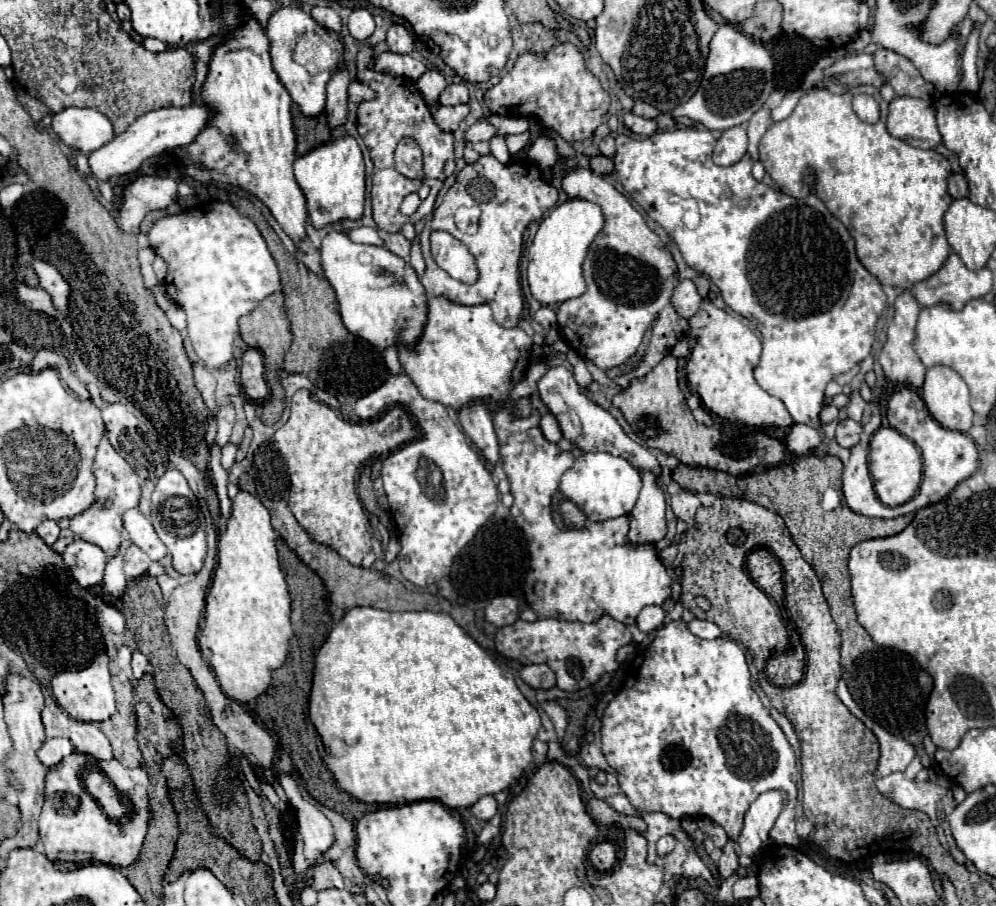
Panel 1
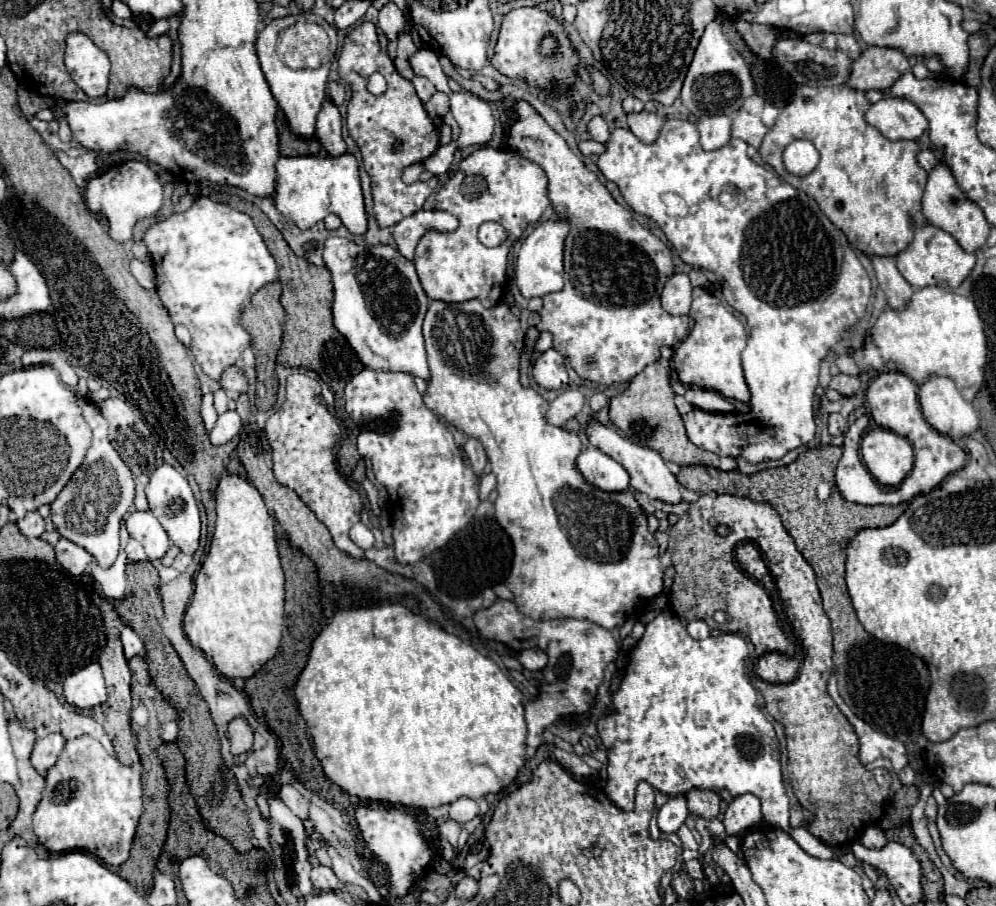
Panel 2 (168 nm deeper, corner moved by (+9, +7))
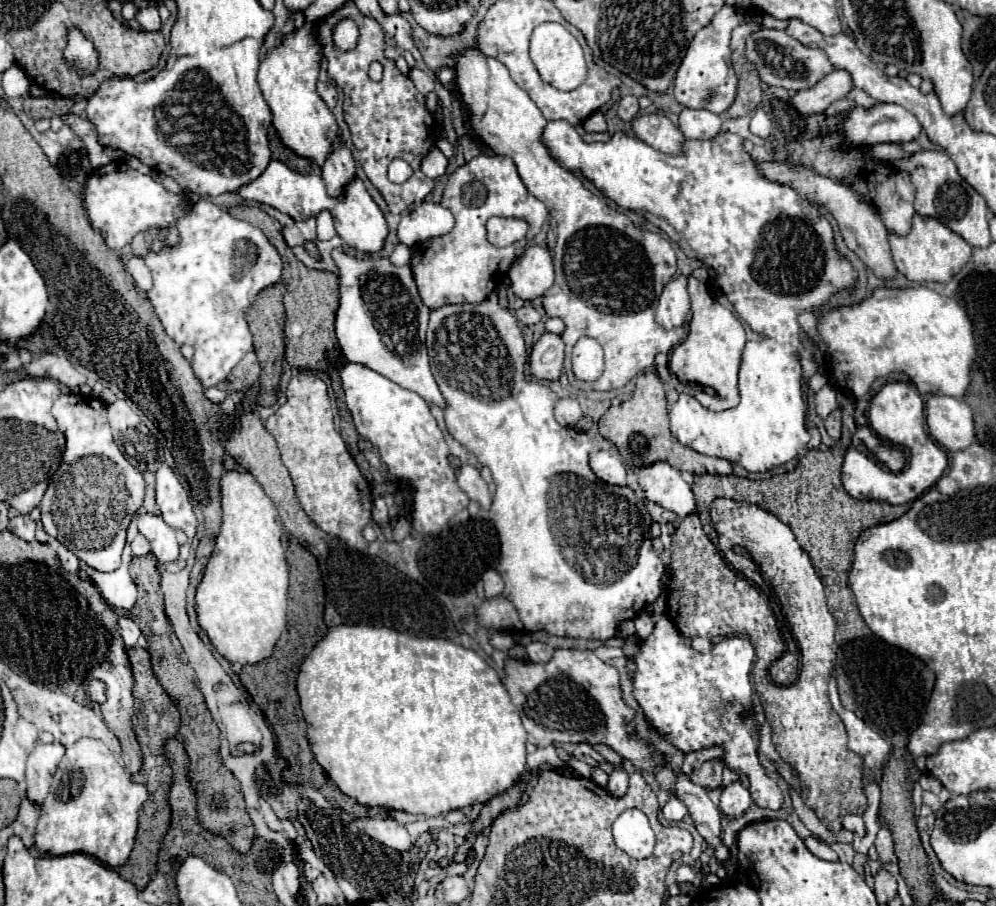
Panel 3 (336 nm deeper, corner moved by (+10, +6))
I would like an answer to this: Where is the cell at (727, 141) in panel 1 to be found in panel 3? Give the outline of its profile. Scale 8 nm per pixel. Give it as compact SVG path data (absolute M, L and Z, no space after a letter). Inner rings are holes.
M684 109L680 113L680 131L688 139L700 139L706 141L710 137L716 137L722 131L722 119L716 113L710 113L706 109Z

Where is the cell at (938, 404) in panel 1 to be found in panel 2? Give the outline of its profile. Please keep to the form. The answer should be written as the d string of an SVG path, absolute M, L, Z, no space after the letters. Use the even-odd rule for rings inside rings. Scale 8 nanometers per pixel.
M933 376L919 388L921 410L925 420L943 436L959 442L979 428L977 412L971 402L963 400L953 380Z

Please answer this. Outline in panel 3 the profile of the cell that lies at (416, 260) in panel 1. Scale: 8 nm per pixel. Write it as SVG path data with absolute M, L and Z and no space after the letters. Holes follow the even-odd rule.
M422 203L406 213L398 225L398 239L404 245L418 245L432 237L442 237L454 229L454 215L438 203Z

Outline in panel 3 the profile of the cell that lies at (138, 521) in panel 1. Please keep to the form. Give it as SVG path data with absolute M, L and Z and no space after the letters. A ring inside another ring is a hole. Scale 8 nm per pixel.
M142 513L138 517L138 531L150 541L152 553L160 563L168 563L178 557L176 531L168 527L162 521L162 517L152 515L152 513Z

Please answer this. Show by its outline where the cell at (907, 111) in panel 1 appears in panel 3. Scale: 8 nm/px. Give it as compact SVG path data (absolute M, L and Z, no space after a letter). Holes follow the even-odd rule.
M876 103L874 107L866 109L866 107L854 107L850 111L848 117L836 119L830 117L828 119L828 127L844 127L844 135L846 141L850 145L878 145L878 143L908 143L918 139L922 127L918 123L918 119L914 117L914 113L910 113L908 109L900 107L900 105L884 105L884 103Z

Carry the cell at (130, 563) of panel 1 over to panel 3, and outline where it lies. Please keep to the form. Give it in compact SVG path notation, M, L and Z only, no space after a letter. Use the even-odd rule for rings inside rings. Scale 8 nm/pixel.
M136 535L136 539L130 543L130 547L132 547L132 555L136 555L136 557L142 557L142 555L150 553L150 543L142 535Z

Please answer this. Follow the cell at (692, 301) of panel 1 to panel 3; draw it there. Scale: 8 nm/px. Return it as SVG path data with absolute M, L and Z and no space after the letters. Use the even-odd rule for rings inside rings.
M686 277L672 279L660 295L656 321L666 329L680 327L686 321L686 315L690 311L690 295L686 289L686 281L688 281Z

